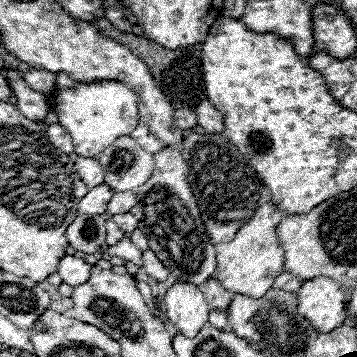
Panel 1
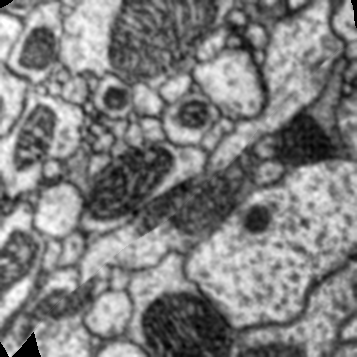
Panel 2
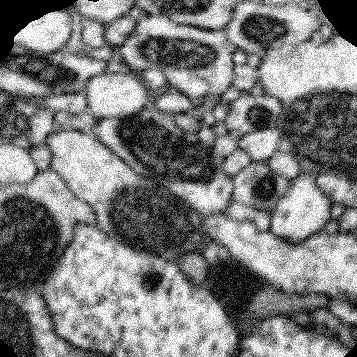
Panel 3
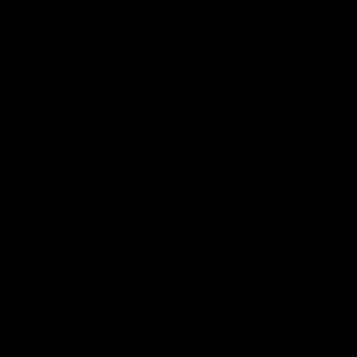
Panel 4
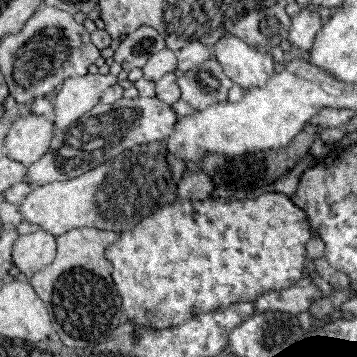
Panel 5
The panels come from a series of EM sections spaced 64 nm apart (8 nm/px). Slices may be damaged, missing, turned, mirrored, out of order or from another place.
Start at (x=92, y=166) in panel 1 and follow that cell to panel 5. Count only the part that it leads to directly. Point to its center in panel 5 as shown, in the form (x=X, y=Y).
(x=191, y=57)

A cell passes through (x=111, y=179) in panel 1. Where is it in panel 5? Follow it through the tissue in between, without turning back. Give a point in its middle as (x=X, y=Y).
(x=206, y=85)

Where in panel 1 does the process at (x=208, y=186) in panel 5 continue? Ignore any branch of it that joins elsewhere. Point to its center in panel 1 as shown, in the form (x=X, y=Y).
(x=210, y=119)

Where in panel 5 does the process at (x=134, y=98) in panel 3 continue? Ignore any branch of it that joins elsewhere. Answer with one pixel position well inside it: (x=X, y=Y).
(x=27, y=142)

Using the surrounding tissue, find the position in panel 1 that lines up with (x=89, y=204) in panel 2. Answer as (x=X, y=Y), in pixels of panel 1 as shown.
(x=187, y=281)

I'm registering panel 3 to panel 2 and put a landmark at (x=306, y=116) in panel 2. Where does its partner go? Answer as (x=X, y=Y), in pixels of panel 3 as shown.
(x=264, y=286)

